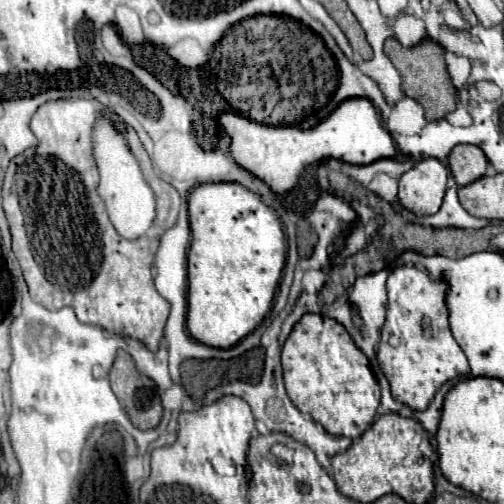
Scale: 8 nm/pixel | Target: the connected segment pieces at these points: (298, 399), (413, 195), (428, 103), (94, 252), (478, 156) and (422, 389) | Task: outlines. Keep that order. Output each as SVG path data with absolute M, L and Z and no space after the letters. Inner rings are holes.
M306 313L282 347L284 383L290 401L330 435L356 439L374 421L380 405L380 385L370 371L368 357L352 343L348 331L322 313Z
M424 159L400 177L398 199L416 215L432 215L442 205L446 181L446 165L438 159Z
M390 37L384 43L384 53L390 57L390 61L394 63L394 67L402 77L402 91L424 107L424 115L428 121L444 119L450 111L454 111L456 89L446 71L444 49L434 39L424 39L424 43L418 43L414 47L402 47L396 39Z
M84 97L56 99L38 107L30 121L30 129L40 143L26 153L24 167L18 167L16 187L26 213L34 219L32 235L42 243L48 279L62 289L64 301L74 307L76 317L82 323L138 339L150 351L156 351L170 313L170 303L156 291L152 279L154 253L166 225L156 221L146 235L134 241L124 239L114 231L104 201L96 193L98 167L92 155L92 127L96 125L98 115L108 115L114 127L124 131L128 149L136 155L144 179L148 179L148 185L156 195L158 209L178 209L180 199L176 189L154 173L150 157L138 141L136 131L128 127L112 107Z
M456 145L448 157L448 167L454 181L464 187L486 175L488 159L484 151L474 145Z
M400 265L390 271L386 291L388 291L388 315L382 327L378 361L386 379L390 381L392 397L396 401L402 401L414 411L424 411L432 403L436 391L446 381L470 375L466 355L454 341L448 323L446 309L448 281L446 279L434 281L424 269L418 269L414 265ZM392 335L400 339L396 347L390 345Z

